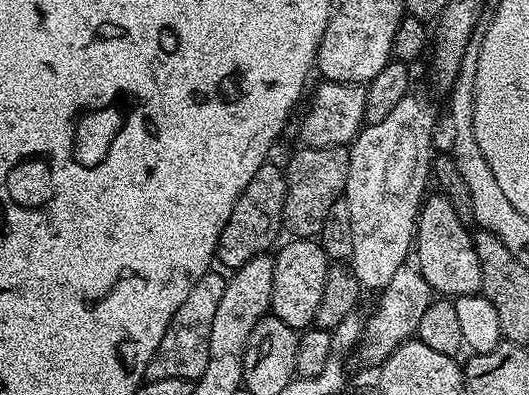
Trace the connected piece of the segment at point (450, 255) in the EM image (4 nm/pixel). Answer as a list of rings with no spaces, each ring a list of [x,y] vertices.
[[[442,192],[433,193],[420,205],[419,217],[415,221],[413,257],[417,268],[436,294],[447,299],[474,297],[482,287],[482,275],[472,230],[459,218],[457,211],[453,211],[453,203],[449,203]]]

